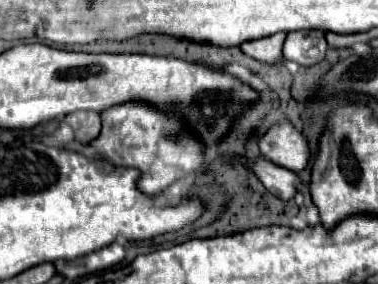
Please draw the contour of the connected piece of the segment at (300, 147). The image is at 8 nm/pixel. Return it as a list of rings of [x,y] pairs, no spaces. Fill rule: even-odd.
[[[277,124],[269,128],[263,136],[257,138],[257,144],[261,154],[267,160],[287,170],[299,172],[307,166],[307,160],[309,160],[307,142],[301,130],[293,128],[291,124]]]

